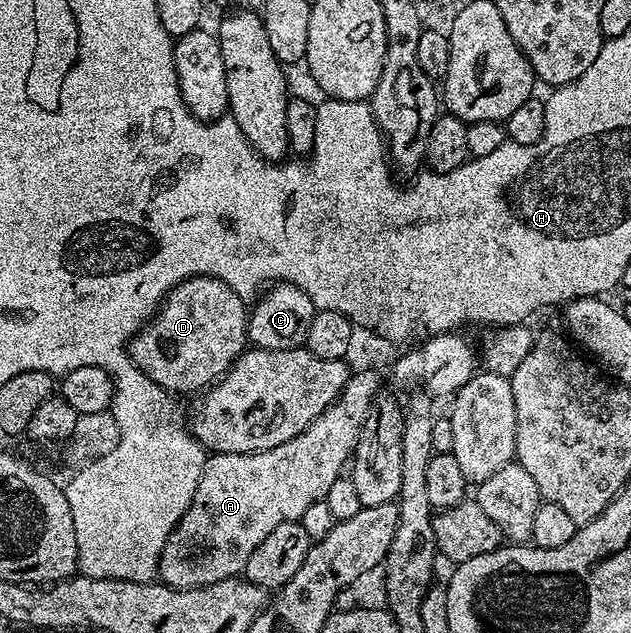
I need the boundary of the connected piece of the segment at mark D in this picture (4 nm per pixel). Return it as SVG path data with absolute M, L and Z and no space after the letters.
M193 276L167 295L158 311L128 342L130 361L171 394L201 393L221 380L246 351L248 304L214 276Z

